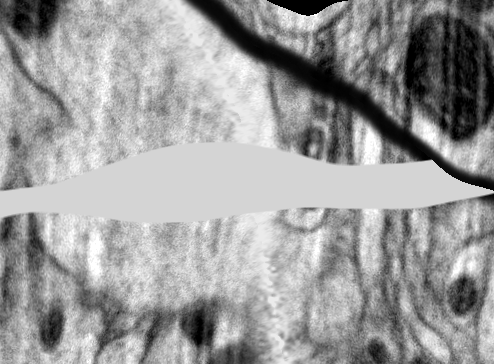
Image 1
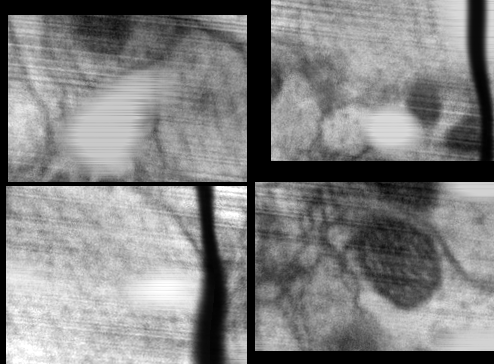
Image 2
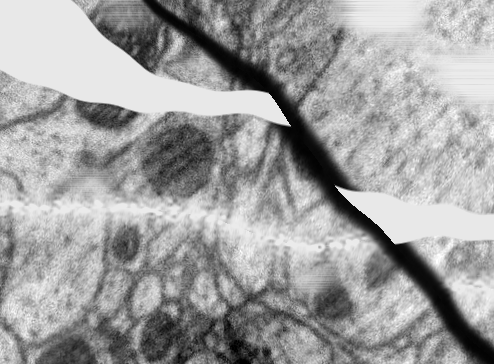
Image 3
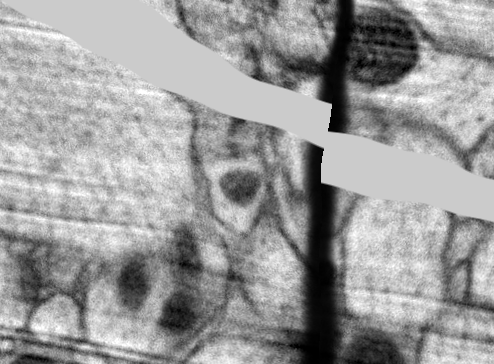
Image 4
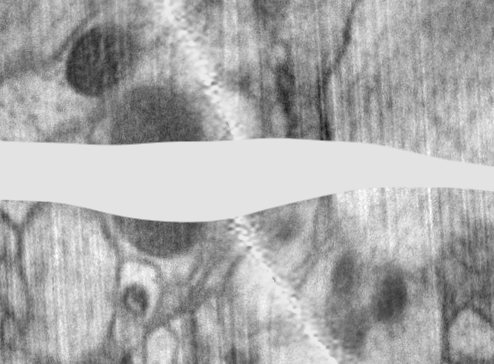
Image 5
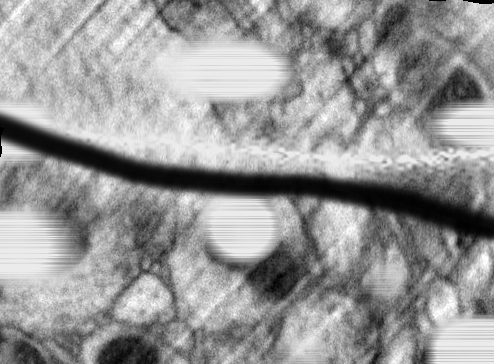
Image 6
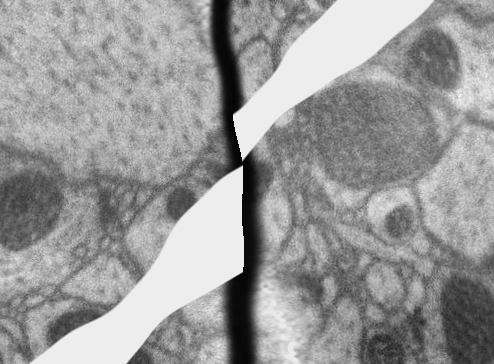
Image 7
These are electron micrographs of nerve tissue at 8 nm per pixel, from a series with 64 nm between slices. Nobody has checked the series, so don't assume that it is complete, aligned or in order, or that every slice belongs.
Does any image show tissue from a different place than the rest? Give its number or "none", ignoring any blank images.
none

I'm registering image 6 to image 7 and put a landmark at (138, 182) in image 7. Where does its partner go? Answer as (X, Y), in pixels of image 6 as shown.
(180, 204)

